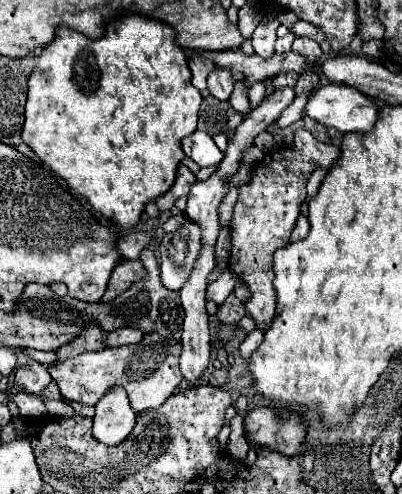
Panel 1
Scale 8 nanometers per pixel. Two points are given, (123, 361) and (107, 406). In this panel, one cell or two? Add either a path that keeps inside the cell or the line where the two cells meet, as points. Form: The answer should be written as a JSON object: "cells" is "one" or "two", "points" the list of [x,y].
{"cells":"two","points":[[95,406],[113,386],[120,386],[126,390],[130,403],[134,411],[137,412]]}

